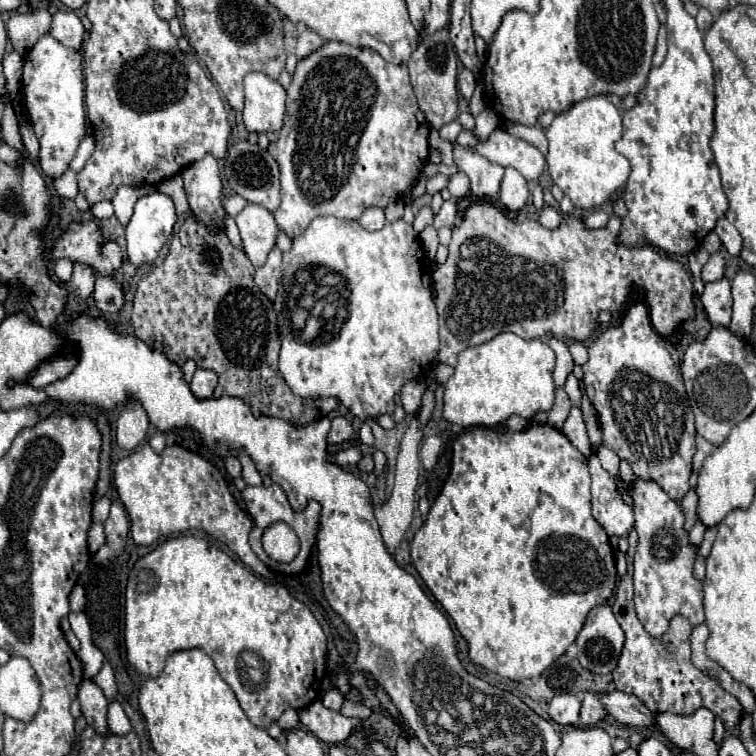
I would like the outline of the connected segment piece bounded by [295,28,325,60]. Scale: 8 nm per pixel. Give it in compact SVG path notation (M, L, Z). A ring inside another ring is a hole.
M305 28L305 30L299 34L299 38L297 38L297 48L295 48L297 58L301 60L301 58L309 56L309 54L315 52L323 42L325 42L325 40L323 40L319 34L315 34L313 30Z

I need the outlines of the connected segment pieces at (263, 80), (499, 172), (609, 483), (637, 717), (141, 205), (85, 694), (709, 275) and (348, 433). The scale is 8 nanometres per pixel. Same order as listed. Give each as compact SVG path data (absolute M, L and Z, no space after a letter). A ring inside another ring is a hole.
M265 72L245 76L245 110L243 124L249 132L277 132L285 118L285 88Z
M453 144L453 158L459 172L463 172L471 186L471 194L479 198L497 198L503 180L503 168L491 164L485 156L475 152L473 148Z
M591 454L587 458L589 474L591 474L591 502L593 502L593 518L605 528L609 536L627 536L633 528L633 510L623 504L621 496L617 496L613 478L601 468L599 460Z
M613 690L609 694L601 694L601 702L605 710L621 724L633 726L633 728L655 728L657 718L655 714L637 698L619 690Z
M163 192L143 196L135 204L135 212L133 212L131 222L127 224L127 230L125 230L129 262L135 264L135 266L153 262L159 256L159 250L163 248L163 244L169 240L173 226L175 226L175 220L177 220L177 210L175 210L175 202L173 202L171 196L167 196Z
M83 680L79 686L77 700L81 704L81 712L91 728L99 734L107 734L107 698L103 690L93 680Z
M711 254L709 262L703 266L703 282L721 280L725 274L725 258L723 254Z
M343 416L333 418L331 430L329 430L329 436L327 436L327 444L341 444L341 442L349 440L351 436L353 436L353 428L351 428L349 420L343 418Z

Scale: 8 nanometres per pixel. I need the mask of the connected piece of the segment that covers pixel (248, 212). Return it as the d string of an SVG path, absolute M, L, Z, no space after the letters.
M247 204L243 212L237 214L235 222L239 226L247 258L255 268L259 268L261 264L265 264L267 254L275 246L275 238L279 234L273 214L259 204Z

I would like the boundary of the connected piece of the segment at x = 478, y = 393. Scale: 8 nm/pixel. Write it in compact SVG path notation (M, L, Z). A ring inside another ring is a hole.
M501 334L481 346L467 348L459 356L455 374L445 384L443 418L461 428L497 426L513 414L533 420L537 412L549 412L553 406L553 366L555 352L539 338L527 342L513 334Z

